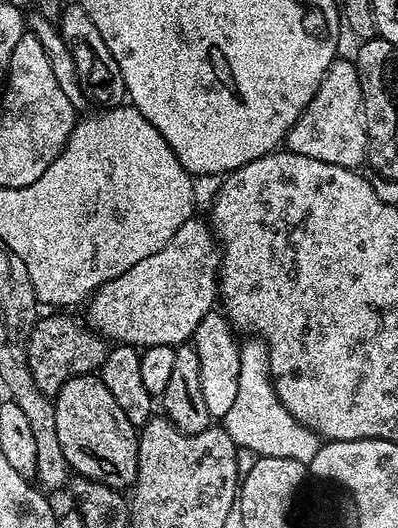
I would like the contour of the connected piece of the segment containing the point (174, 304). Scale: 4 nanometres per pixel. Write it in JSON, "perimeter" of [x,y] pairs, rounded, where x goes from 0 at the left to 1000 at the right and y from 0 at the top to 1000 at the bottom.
{"perimeter":[[[497,411],[470,415],[465,426],[445,434],[440,447],[402,475],[384,479],[384,487],[344,494],[334,509],[314,509],[304,525],[289,525],[226,561],[229,583],[219,589],[216,610],[251,636],[309,653],[337,653],[349,661],[384,653],[425,653],[442,659],[467,652],[487,636],[495,616],[505,616],[515,598],[543,587],[550,566],[545,515],[553,496],[555,477],[528,428],[513,417],[508,422]]]}

